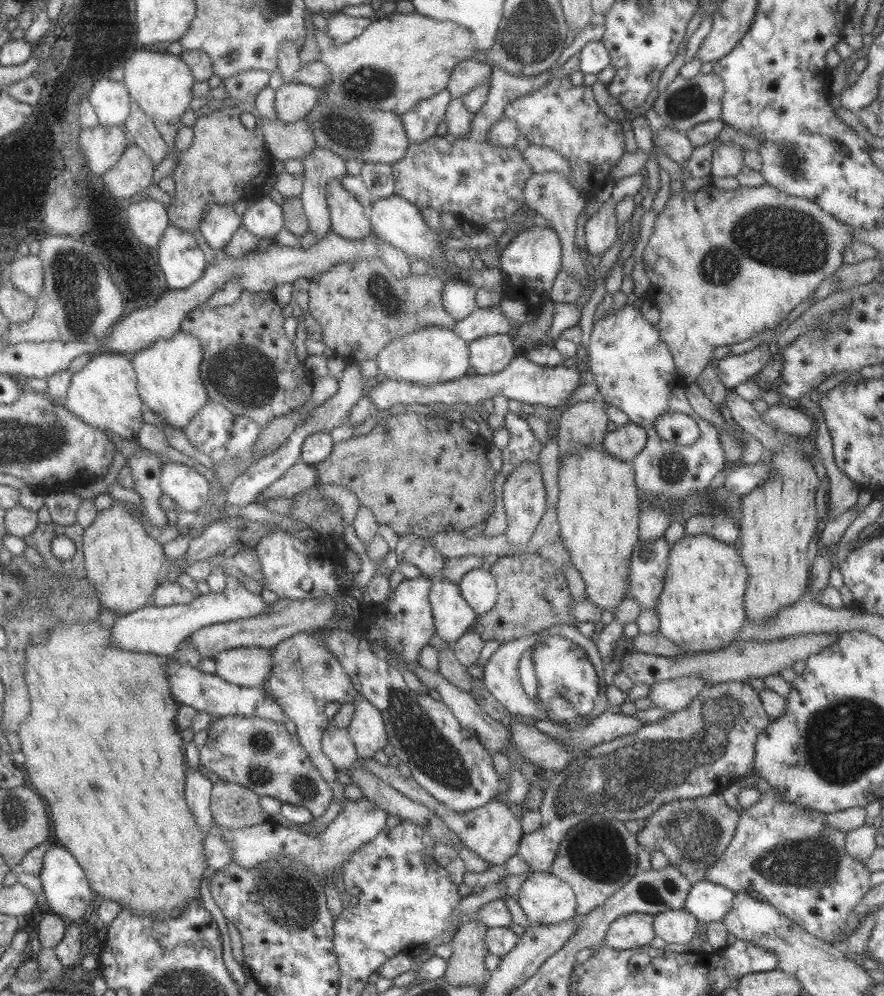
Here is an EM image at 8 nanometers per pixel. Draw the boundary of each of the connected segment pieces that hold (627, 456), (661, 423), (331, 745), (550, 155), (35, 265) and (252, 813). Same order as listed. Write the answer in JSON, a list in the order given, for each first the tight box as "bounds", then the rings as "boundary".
[{"bounds":[601,422,647,461],"boundary":[[[632,422],[607,432],[601,446],[618,460],[632,461],[647,443],[647,433],[641,425]]]},{"bounds":[654,411,699,446],"boundary":[[[666,411],[656,417],[654,428],[664,440],[684,446],[694,444],[699,437],[699,426],[694,417],[678,411]]]},{"bounds":[322,722,359,770],"boundary":[[[330,722],[322,736],[324,754],[334,763],[336,770],[346,770],[359,756],[351,737],[344,728],[336,728]]]},{"bounds":[522,144,572,175],"boundary":[[[531,144],[522,153],[524,162],[532,167],[533,174],[544,174],[544,172],[558,172],[562,175],[570,175],[572,167],[568,164],[568,160],[560,155],[560,152],[552,151],[552,148],[544,148],[544,146],[536,146]]]},{"bounds":[8,254,44,302],"boundary":[[[17,254],[8,269],[8,278],[15,287],[36,302],[44,288],[44,270],[38,256]]]},{"bounds":[211,779,273,830],"boundary":[[[220,779],[214,783],[211,792],[214,822],[223,828],[236,830],[273,820],[262,808],[259,798],[258,794],[241,784]]]}]

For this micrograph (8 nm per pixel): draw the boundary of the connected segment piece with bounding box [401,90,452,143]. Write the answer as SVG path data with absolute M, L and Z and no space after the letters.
M440 91L430 98L421 100L414 108L404 113L401 120L408 140L420 143L435 136L438 125L445 120L451 99L450 91Z

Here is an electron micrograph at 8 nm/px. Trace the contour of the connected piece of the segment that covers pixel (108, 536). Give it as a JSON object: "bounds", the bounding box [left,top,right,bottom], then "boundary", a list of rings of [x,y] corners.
{"bounds":[82,500,168,616],"boundary":[[[115,500],[110,508],[99,511],[96,520],[83,532],[82,546],[86,577],[98,591],[101,608],[120,616],[146,607],[160,583],[168,558],[162,544],[148,535],[141,520],[134,519],[122,501]]]}

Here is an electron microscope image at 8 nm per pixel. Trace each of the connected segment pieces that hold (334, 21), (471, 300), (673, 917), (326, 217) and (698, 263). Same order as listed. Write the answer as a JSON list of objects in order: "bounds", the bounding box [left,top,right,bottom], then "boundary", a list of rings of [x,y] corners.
[{"bounds":[327,11,373,43],"boundary":[[[342,11],[330,13],[327,17],[327,35],[337,43],[347,43],[359,37],[372,24],[373,18],[348,16]]]},{"bounds":[442,277,477,321],"boundary":[[[450,277],[442,293],[442,304],[446,312],[456,321],[466,318],[477,307],[476,291],[468,282]]]},{"bounds":[653,910,698,943],"boundary":[[[667,910],[655,914],[653,929],[658,943],[689,943],[697,934],[698,919],[690,912]]]},{"bounds":[301,148,347,243],"boundary":[[[314,148],[306,154],[304,165],[303,192],[301,201],[309,229],[316,235],[316,243],[331,230],[331,212],[327,203],[328,181],[342,179],[347,175],[346,160],[326,148]]]},{"bounds":[641,184,854,383],"boundary":[[[701,184],[700,189],[696,190],[696,192],[679,190],[675,195],[671,193],[665,209],[658,213],[654,231],[650,236],[641,259],[644,262],[645,271],[651,282],[650,287],[652,287],[652,292],[654,292],[654,297],[650,298],[650,300],[661,312],[660,319],[655,324],[656,328],[660,331],[662,340],[669,346],[678,372],[686,382],[694,383],[697,376],[709,363],[709,360],[714,359],[714,348],[738,344],[758,335],[764,330],[777,327],[800,302],[812,296],[824,279],[829,279],[843,266],[844,257],[842,257],[842,252],[844,252],[844,248],[852,240],[854,240],[852,227],[836,220],[819,204],[800,197],[789,196],[786,192],[781,192],[778,188],[768,184],[755,188],[747,188],[740,185],[735,190],[728,191],[721,190],[713,184]]]}]

